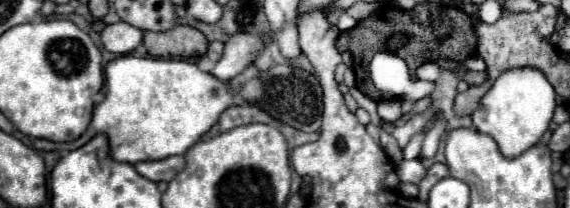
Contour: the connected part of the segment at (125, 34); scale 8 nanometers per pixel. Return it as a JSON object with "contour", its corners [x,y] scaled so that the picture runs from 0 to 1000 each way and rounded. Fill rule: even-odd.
{"contour":[[[209,101],[209,111],[198,111],[198,120],[184,120],[184,139],[177,149],[177,197],[181,197],[181,226],[188,226],[188,245],[195,255],[230,255],[251,188],[251,149],[219,111],[219,101]]]}

